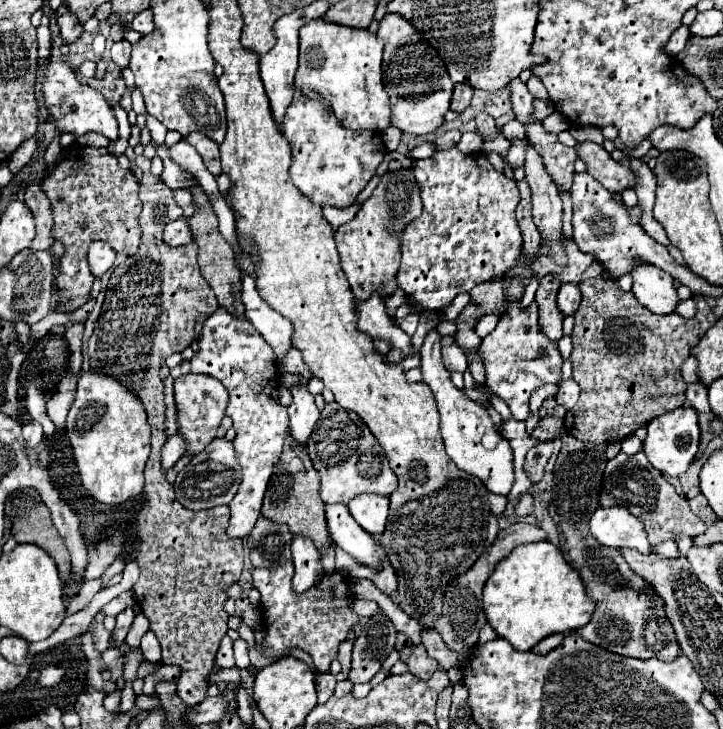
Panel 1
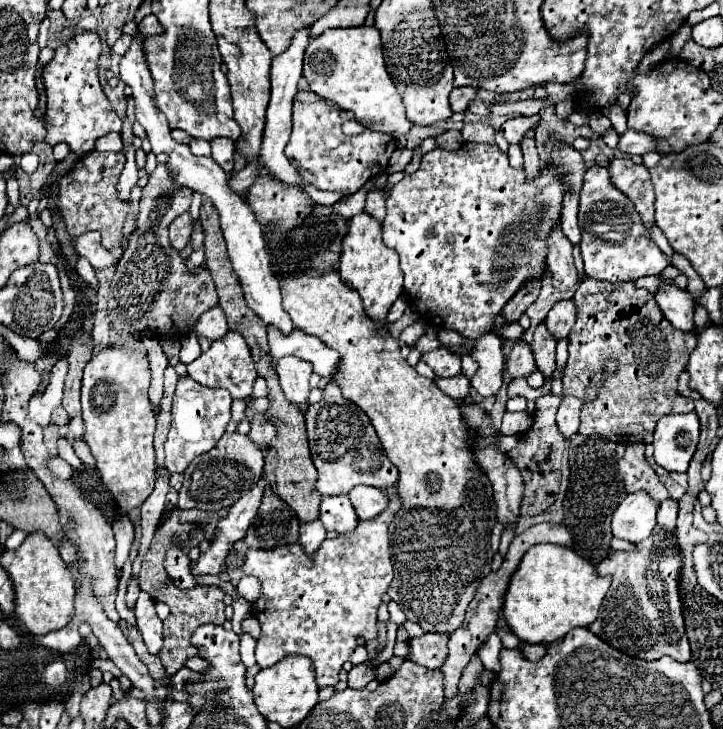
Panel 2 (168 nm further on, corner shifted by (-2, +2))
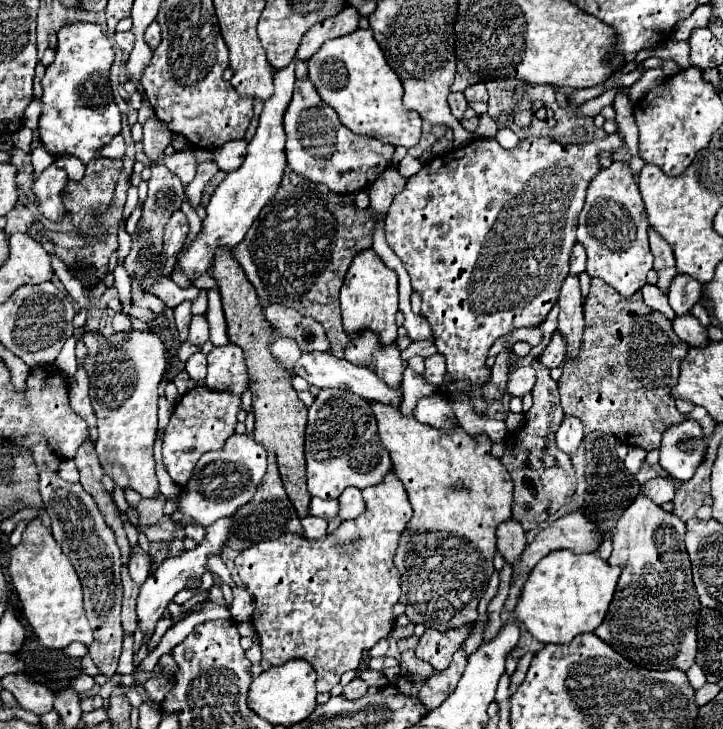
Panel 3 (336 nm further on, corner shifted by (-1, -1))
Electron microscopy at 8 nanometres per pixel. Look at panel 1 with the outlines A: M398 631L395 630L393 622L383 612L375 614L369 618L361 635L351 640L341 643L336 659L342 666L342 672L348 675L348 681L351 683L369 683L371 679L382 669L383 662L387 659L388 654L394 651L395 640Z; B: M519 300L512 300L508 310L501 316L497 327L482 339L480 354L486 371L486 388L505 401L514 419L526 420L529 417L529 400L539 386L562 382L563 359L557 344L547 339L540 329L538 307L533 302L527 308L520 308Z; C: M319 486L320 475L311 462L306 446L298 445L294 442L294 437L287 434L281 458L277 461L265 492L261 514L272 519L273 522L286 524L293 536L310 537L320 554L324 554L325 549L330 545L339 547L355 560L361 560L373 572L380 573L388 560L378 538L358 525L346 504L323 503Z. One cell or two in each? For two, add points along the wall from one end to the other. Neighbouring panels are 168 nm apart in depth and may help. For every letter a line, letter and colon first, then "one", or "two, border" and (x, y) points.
A: two, border (353, 641), (351, 658), (348, 674)
B: one
C: two, border (326, 504), (324, 506), (324, 516), (326, 531), (331, 544)

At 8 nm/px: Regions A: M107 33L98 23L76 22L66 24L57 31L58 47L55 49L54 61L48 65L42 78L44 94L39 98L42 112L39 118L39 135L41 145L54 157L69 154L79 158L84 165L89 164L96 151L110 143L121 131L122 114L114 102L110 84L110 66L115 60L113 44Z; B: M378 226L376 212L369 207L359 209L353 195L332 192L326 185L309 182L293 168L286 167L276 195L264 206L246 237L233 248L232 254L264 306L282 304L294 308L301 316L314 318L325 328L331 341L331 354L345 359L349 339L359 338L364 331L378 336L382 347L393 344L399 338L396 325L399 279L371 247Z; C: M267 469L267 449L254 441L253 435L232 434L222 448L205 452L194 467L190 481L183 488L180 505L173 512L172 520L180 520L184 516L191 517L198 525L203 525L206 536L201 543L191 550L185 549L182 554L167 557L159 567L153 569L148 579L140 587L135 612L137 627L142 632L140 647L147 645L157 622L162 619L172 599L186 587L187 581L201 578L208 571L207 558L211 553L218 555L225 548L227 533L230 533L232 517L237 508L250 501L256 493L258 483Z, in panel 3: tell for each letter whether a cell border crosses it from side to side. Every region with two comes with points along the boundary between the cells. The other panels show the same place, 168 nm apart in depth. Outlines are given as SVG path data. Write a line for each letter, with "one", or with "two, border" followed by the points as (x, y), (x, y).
A: one
B: two, border (371, 247), (360, 251), (353, 258), (339, 290), (338, 299), (342, 327), (350, 337)
C: two, border (231, 518), (229, 516), (222, 517), (203, 526)

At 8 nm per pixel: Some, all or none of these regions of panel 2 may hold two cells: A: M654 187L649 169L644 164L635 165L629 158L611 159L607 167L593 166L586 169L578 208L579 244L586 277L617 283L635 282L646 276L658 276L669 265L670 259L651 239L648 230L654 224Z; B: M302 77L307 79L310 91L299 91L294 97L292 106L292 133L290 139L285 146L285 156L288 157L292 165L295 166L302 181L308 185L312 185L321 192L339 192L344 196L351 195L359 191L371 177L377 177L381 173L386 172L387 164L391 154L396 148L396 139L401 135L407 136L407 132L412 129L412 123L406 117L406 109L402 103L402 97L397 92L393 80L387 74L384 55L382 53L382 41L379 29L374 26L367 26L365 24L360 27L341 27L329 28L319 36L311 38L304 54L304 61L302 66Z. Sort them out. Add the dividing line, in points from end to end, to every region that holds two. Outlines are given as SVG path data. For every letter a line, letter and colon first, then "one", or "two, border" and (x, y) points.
A: two, border (607, 167), (610, 182), (631, 201), (642, 223), (648, 229)
B: two, border (310, 91), (350, 111), (364, 126), (387, 132), (395, 139)

